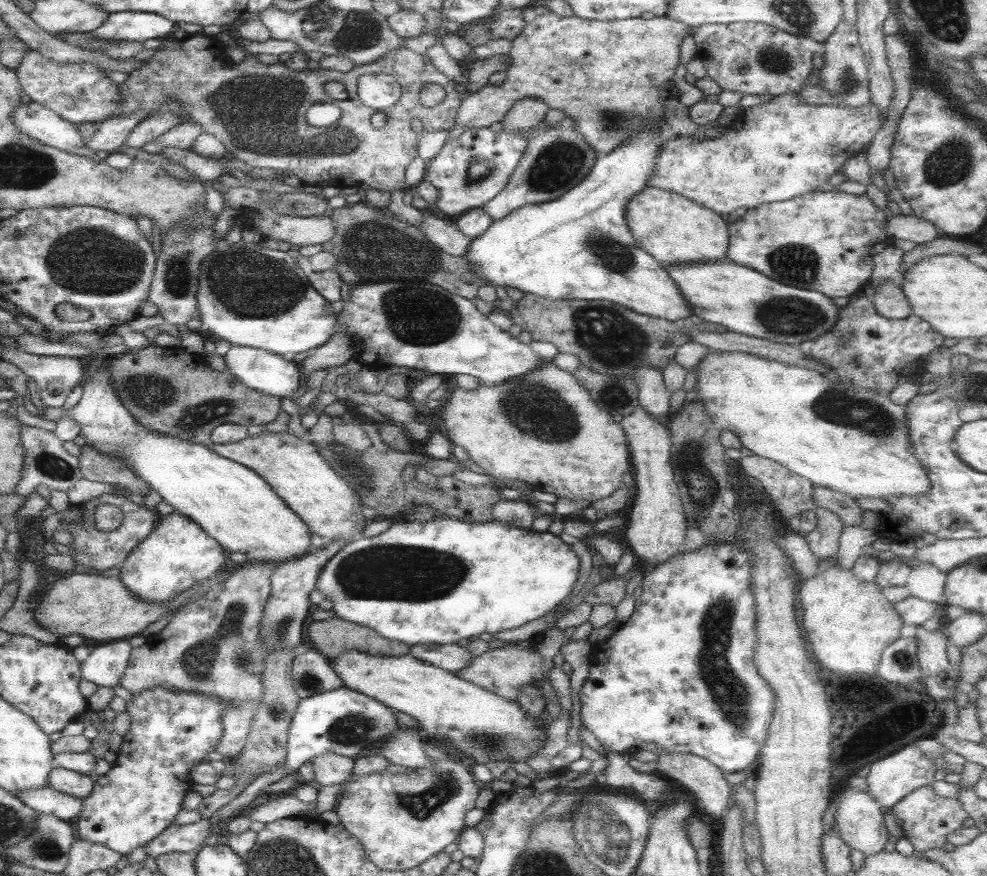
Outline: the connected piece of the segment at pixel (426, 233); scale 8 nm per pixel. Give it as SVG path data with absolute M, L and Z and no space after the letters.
M431 215L424 217L415 227L431 244L448 256L463 257L463 253L467 253L469 249L470 240L449 220L445 221Z

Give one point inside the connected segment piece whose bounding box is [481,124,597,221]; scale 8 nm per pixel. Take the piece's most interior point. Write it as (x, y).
(554, 160)

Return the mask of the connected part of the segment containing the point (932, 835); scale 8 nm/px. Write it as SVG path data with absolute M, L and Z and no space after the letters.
M921 786L912 790L890 809L893 818L901 820L900 829L903 832L903 838L907 838L914 853L923 853L927 849L941 847L946 842L945 836L961 827L961 822L968 817L956 798L941 798L930 786Z

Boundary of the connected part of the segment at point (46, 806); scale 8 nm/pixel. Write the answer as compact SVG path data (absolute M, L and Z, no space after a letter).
M49 786L16 792L15 796L35 813L72 822L81 812L82 799L56 791Z

